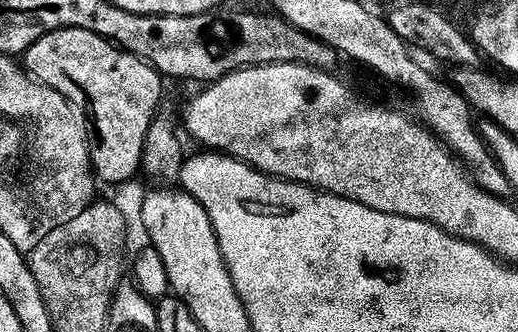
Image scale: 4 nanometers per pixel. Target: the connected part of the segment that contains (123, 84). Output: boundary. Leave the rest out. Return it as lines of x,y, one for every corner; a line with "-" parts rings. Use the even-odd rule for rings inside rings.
58,28
54,32
46,32
46,36
38,36
38,40
34,40
34,44
30,44
30,48
25,50
22,55
22,65
33,78
37,78
38,81
46,84
47,86
52,86
58,92
62,92
62,96
68,99
68,101
72,103
73,107
75,107
75,109
82,115
87,129
91,131
90,165
94,171
95,177
99,179
101,183
124,182
127,178
132,178
135,174
138,174
138,171
140,170
140,161
142,160
142,152
144,151
146,132
150,128
153,116
156,115
156,109
160,106
160,99
162,97
162,91
160,91
162,76
158,71
156,71
156,69
154,69
153,66
150,65
149,62
143,62
141,58
134,56
128,50
123,50
121,46
116,45
116,43
110,41
109,38
98,36
98,32
90,32
86,28

